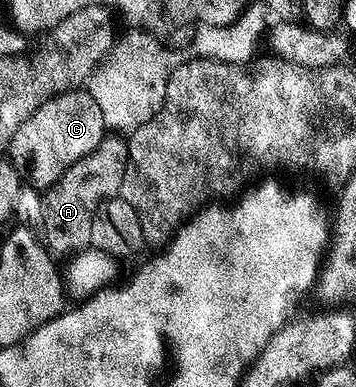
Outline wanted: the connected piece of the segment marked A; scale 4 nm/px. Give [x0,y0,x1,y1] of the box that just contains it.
[41,136,127,256]

